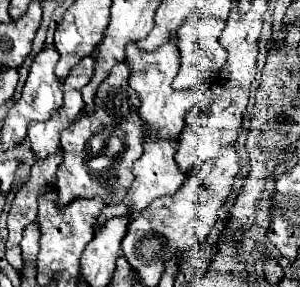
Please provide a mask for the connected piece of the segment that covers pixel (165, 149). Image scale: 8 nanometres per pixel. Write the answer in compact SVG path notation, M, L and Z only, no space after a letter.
M145 141L145 143L143 143L143 155L141 155L141 159L139 159L139 161L135 161L135 169L133 169L133 173L135 173L135 181L133 181L133 185L131 185L131 189L129 189L129 193L127 193L127 195L125 196L125 199L123 200L123 203L124 203L124 204L126 205L126 207L128 208L127 210L129 210L129 213L121 213L121 214L119 214L119 213L116 212L116 211L117 211L116 206L113 207L114 209L112 208L112 206L106 206L106 207L102 210L102 212L101 212L101 214L100 214L100 216L99 216L99 218L98 218L97 224L94 226L94 230L97 230L98 227L99 227L100 225L102 225L105 221L109 220L109 218L115 217L115 216L118 216L118 215L129 214L129 217L131 217L131 219L133 219L133 217L135 217L135 213L139 213L139 211L143 211L143 209L147 209L147 205L151 205L151 201L155 201L155 199L157 199L157 197L163 197L163 195L173 195L173 193L175 193L175 191L177 191L177 189L179 189L179 187L181 187L181 185L183 185L183 181L185 181L185 177L183 177L183 173L179 173L179 167L177 167L177 165L175 165L175 159L173 159L173 155L175 155L175 149L177 149L177 141Z

